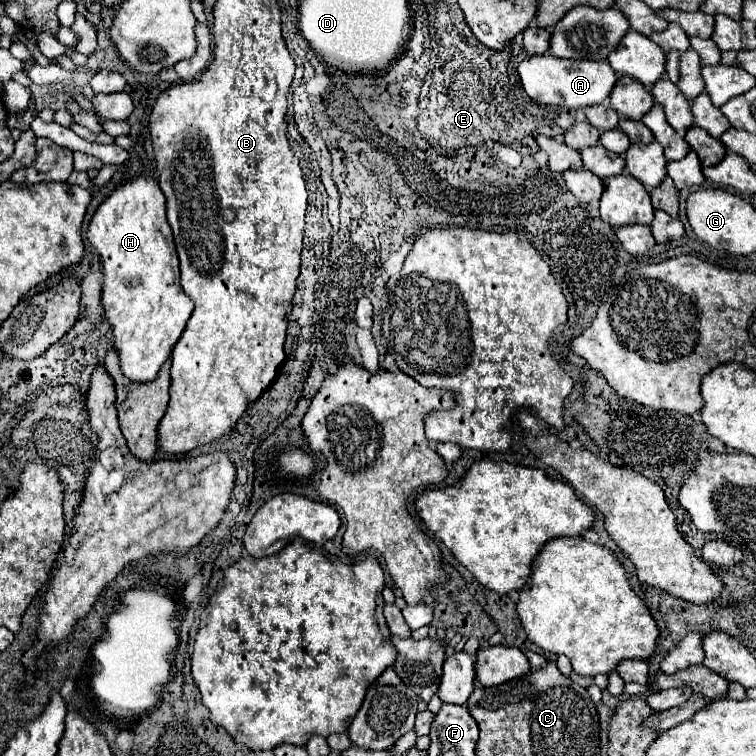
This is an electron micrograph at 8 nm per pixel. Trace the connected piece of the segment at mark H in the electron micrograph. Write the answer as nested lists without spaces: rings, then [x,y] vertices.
[[[143,174],[119,186],[97,208],[87,230],[87,240],[101,256],[103,264],[101,304],[105,308],[105,318],[113,330],[113,350],[119,358],[119,368],[131,382],[141,384],[153,382],[153,378],[157,378],[157,372],[161,370],[161,364],[165,364],[165,360],[171,356],[171,350],[177,344],[193,312],[193,302],[183,292],[179,282],[179,260],[169,222],[165,218],[165,196],[159,184],[151,176]]]

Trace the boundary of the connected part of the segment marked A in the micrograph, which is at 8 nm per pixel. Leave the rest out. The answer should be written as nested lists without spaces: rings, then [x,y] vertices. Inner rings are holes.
[[[551,54],[543,56],[531,56],[523,60],[517,66],[521,84],[527,92],[527,96],[539,104],[555,104],[563,106],[567,110],[577,110],[577,108],[587,108],[587,106],[597,106],[603,104],[615,82],[617,74],[609,66],[609,62],[595,62],[595,60],[559,60]]]

